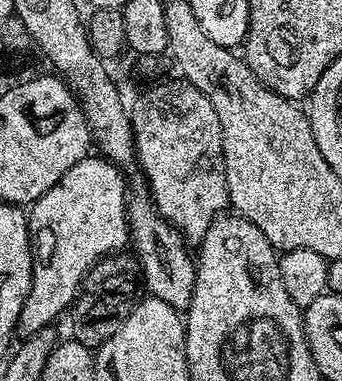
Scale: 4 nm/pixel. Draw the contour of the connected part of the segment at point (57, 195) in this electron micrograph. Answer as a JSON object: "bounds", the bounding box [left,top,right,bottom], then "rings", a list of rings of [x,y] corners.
{"bounds":[17,156,130,339],"rings":[[[87,156],[82,158],[76,164],[72,164],[72,168],[68,168],[68,172],[64,172],[64,176],[60,176],[60,180],[52,188],[48,188],[48,192],[44,192],[44,196],[40,196],[29,207],[28,221],[30,224],[30,250],[34,253],[34,267],[32,268],[32,288],[28,292],[28,300],[24,300],[24,308],[20,308],[20,316],[18,317],[17,333],[23,339],[30,338],[36,332],[40,332],[45,326],[54,326],[57,318],[67,313],[74,304],[74,297],[78,294],[82,282],[86,278],[86,273],[97,264],[98,259],[107,254],[117,254],[127,249],[130,237],[130,219],[128,217],[128,182],[126,186],[126,178],[121,169],[109,162],[108,159],[101,156]]]}

